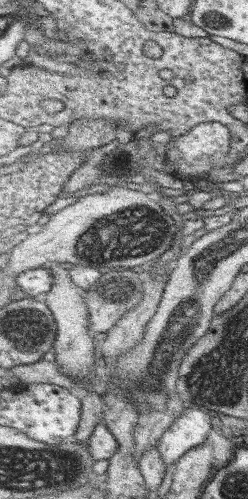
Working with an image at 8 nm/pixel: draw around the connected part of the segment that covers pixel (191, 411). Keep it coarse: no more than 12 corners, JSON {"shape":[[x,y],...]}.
{"shape":[[187,406],[159,441],[165,465],[203,445],[211,415]]}

